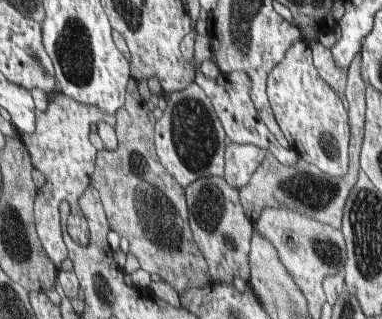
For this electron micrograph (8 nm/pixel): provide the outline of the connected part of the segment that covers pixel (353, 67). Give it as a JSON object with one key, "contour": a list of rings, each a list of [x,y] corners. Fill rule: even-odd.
{"contour":[[[361,51],[353,57],[347,70],[346,99],[349,113],[352,113],[352,123],[365,122],[365,82],[362,81]]]}

